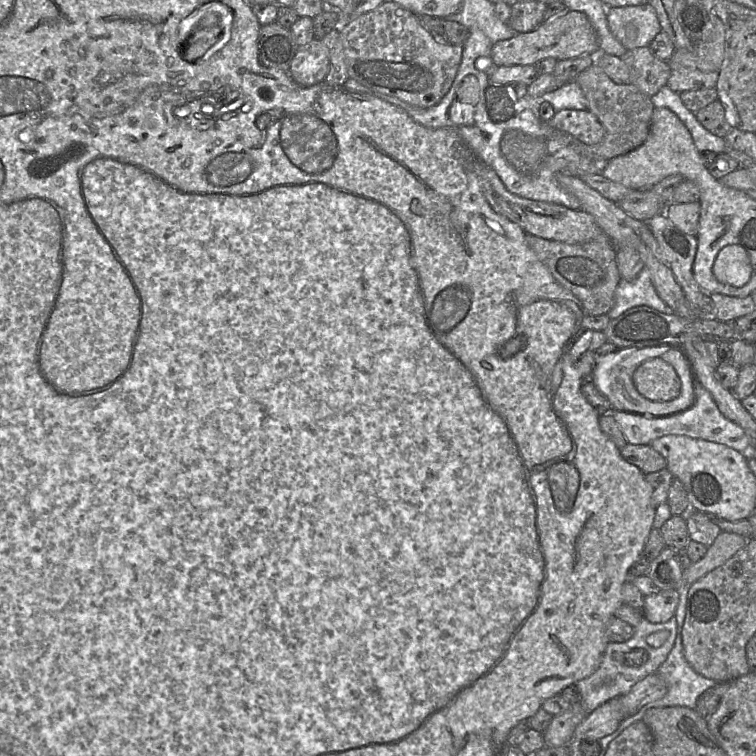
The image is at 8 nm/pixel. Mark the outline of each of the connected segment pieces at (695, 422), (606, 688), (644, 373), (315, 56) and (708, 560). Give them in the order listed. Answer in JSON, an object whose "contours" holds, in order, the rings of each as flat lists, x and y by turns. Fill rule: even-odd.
{"contours":[[[698,378,695,381,694,403,683,412,668,416,645,416,638,413,612,410,609,414,619,424,630,444,650,445,652,441,664,436,682,435,724,444,744,454,749,454,751,451,750,437,739,425,727,419,720,412,710,392,702,386]],[[674,616,666,623,651,623,648,620,643,619,636,627,634,627,634,635,630,639,624,642,609,642,597,670,595,670,589,677,575,683,580,694,580,704,586,715,590,714,604,702,627,694,637,682,650,674,656,673,672,650,676,635,677,620],[659,631,668,632,668,638,663,645,660,647,652,647,647,644,647,637],[634,650,644,650,647,653,647,659,643,664,630,666,625,663,628,654]],[[661,357,639,365,633,374,637,391,651,401,670,401,681,392,681,380,675,369]],[[321,39,298,47,289,68,293,80,304,87,324,81,329,71,329,52]],[[721,531,713,544,707,548,705,556,684,570,685,583,691,585,707,573,723,565,746,545,747,540,748,538,739,534]]]}

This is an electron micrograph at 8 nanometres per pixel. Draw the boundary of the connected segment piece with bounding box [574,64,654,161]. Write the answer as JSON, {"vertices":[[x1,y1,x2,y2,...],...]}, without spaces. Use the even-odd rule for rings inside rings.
{"vertices":[[595,64,578,74,574,81,587,100,587,110,597,117,605,129,600,143,588,145,588,157,609,161,637,149,647,140,654,111,651,97,631,84,616,84]]}

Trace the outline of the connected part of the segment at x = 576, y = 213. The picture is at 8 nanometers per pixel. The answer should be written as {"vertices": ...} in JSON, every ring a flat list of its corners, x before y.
{"vertices":[[482,162,479,164,479,182,490,207,496,213,517,224,527,234,547,240,577,244,593,240,604,233,595,219,582,209,572,210,558,204,521,198,509,192,496,172]]}

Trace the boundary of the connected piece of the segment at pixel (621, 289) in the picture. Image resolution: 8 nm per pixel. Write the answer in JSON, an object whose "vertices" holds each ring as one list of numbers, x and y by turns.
{"vertices":[[645,266,634,280,621,278,615,290,613,307,607,315,612,320,627,310,642,305,663,313,673,313,672,309,657,294,649,271]]}

